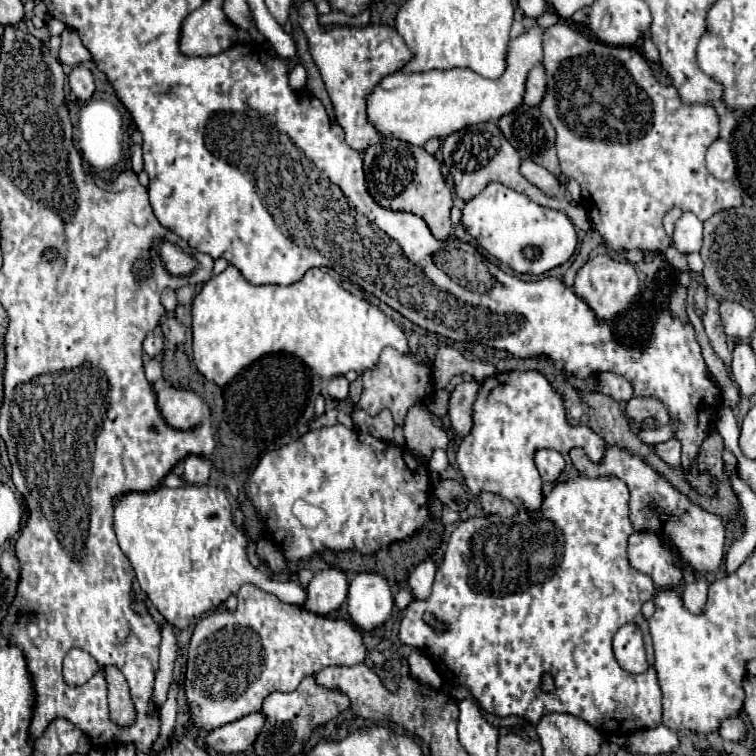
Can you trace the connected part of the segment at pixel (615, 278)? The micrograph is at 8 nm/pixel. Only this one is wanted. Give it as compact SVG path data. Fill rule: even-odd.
M597 254L577 270L573 290L593 308L597 318L613 320L615 314L623 312L633 304L635 296L639 294L639 278L637 278L635 266L629 264L627 260L615 260L609 254Z

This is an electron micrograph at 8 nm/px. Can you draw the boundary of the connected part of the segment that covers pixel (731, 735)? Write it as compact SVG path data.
M737 714L737 716L729 716L729 718L721 720L719 734L721 734L721 738L723 738L723 740L743 742L743 740L747 738L747 724L743 722L741 714Z

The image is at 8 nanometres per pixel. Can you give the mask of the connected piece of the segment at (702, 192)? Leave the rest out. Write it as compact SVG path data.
M553 24L549 28L545 28L543 32L543 68L547 74L547 92L539 104L541 112L551 120L555 132L557 132L557 156L561 162L561 172L565 178L573 178L579 182L581 186L581 204L589 206L589 218L593 222L593 230L597 230L605 240L607 240L607 248L613 252L621 252L623 248L643 248L643 250L665 250L669 246L669 236L663 230L663 214L677 206L685 212L693 212L697 214L699 220L707 220L713 214L717 214L719 210L725 208L735 208L743 204L742 191L734 180L717 180L715 176L711 176L705 168L705 152L709 148L711 142L715 142L719 138L719 116L715 112L713 106L703 106L703 104L683 104L677 96L677 90L673 86L663 86L657 82L657 78L653 76L653 70L649 68L647 60L643 58L643 54L635 48L625 48L625 46L609 46L609 44L601 44L595 40L585 38L583 34L579 34L577 30L565 26L565 24Z

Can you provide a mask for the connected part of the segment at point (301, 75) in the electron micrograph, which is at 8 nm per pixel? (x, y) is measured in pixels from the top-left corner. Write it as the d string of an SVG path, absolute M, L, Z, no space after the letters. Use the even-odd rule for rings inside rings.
M297 62L289 74L289 86L297 92L297 90L303 90L305 88L305 82L307 82L307 72L303 68L301 62Z

